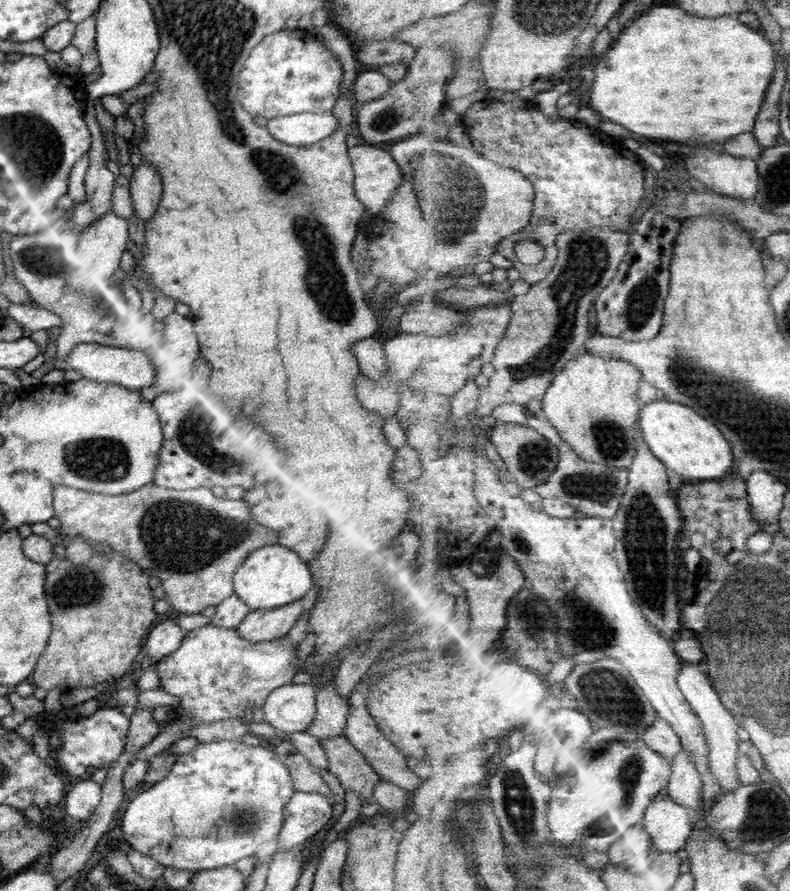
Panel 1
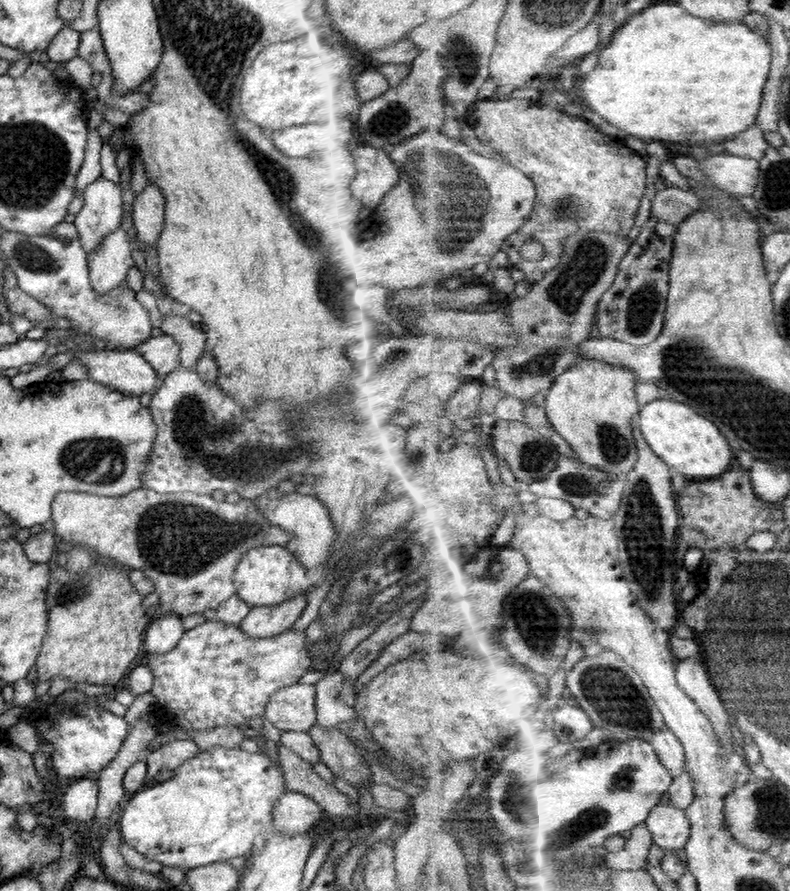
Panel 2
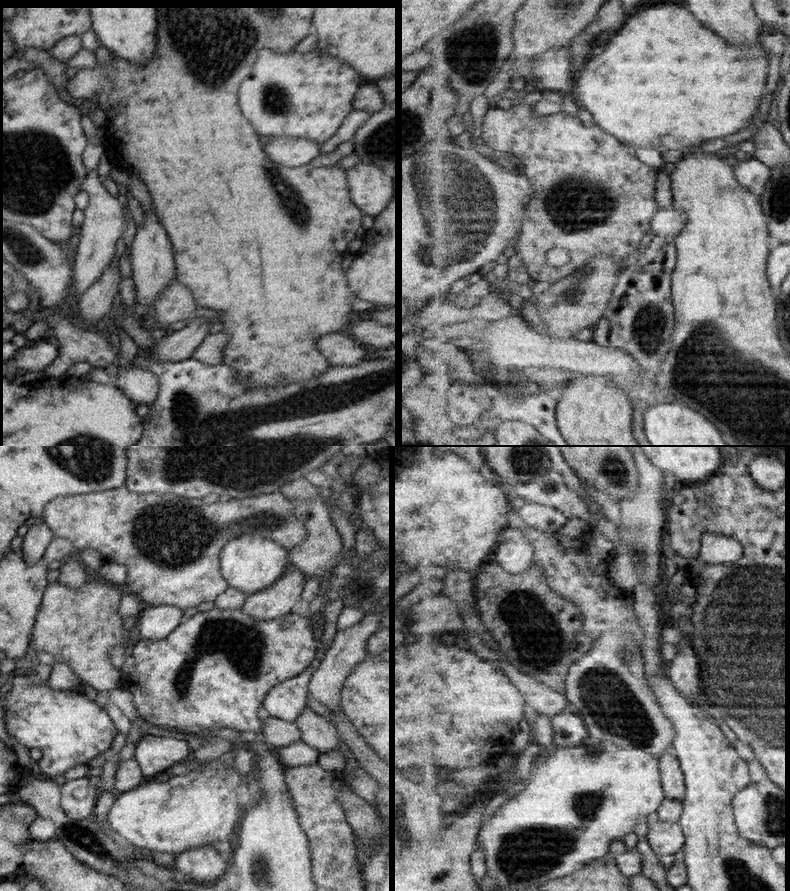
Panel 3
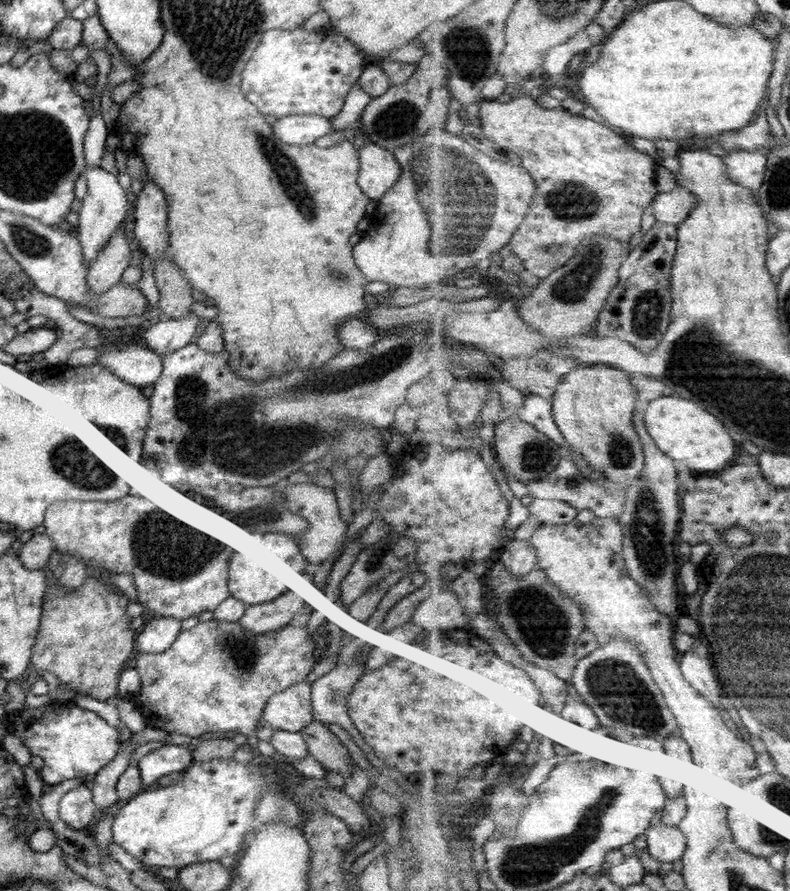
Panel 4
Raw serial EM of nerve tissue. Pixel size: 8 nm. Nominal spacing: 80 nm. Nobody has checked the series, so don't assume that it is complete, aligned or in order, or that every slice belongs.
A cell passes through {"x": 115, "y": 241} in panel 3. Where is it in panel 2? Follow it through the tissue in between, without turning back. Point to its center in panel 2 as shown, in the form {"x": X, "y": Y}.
{"x": 101, "y": 213}

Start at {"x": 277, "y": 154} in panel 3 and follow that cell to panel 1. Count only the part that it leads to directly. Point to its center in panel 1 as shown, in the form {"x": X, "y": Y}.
{"x": 303, "y": 129}

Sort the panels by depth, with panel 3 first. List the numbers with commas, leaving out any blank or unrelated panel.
3, 4, 2, 1

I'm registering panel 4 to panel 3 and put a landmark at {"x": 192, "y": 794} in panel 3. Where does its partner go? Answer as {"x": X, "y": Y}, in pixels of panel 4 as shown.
{"x": 193, "y": 804}

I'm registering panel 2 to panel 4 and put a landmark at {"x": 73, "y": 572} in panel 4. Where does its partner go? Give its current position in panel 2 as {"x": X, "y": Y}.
{"x": 79, "y": 567}

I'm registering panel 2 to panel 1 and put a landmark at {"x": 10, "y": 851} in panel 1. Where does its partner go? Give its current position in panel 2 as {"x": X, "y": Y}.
{"x": 7, "y": 852}

